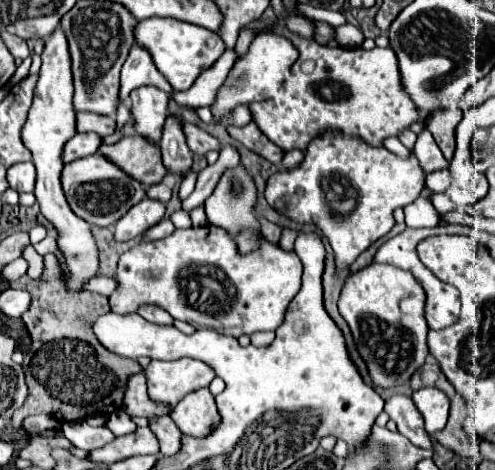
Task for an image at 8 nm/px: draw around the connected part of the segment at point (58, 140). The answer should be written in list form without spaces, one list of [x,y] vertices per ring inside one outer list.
[[[57,28],[45,44],[45,50],[41,54],[43,66],[39,72],[39,82],[35,88],[33,106],[29,110],[29,118],[21,130],[23,144],[31,150],[33,162],[37,168],[37,184],[35,184],[35,196],[41,206],[41,214],[57,228],[59,232],[59,248],[67,262],[67,272],[71,274],[69,286],[71,290],[81,290],[81,284],[97,274],[99,262],[97,262],[97,246],[89,232],[89,224],[75,216],[69,208],[63,188],[61,188],[61,170],[63,170],[63,146],[67,140],[71,140],[77,134],[75,128],[75,108],[73,108],[73,76],[71,76],[71,56],[67,48],[67,40],[61,28]]]

